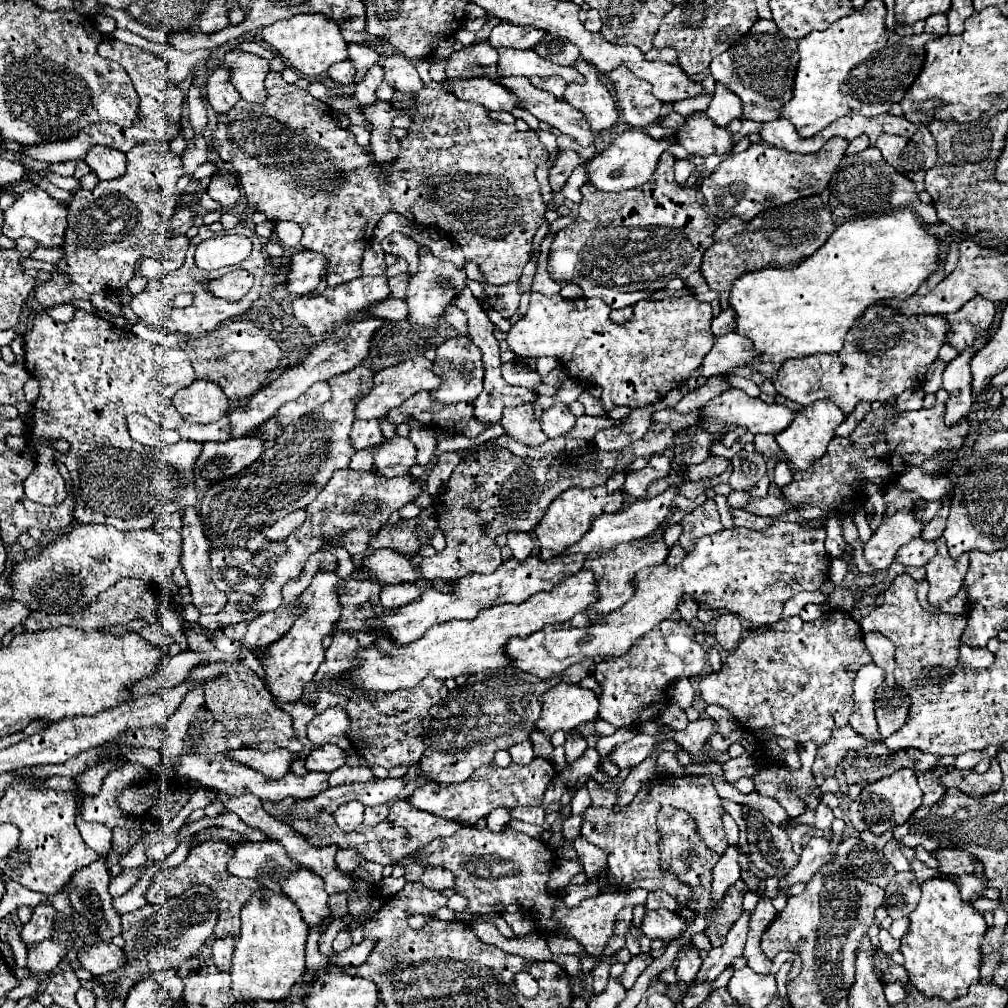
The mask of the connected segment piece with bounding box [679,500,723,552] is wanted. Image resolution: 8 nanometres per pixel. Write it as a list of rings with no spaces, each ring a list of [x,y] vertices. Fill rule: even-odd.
[[[705,500],[693,512],[685,514],[685,518],[681,520],[681,526],[683,526],[683,532],[679,538],[679,546],[685,552],[691,552],[695,548],[695,544],[699,542],[699,538],[721,532],[723,524],[719,520],[715,500]]]

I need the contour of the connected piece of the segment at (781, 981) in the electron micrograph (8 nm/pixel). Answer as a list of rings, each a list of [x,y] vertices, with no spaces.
[[[787,961],[782,965],[781,969],[776,973],[777,975],[775,975],[778,993],[780,996],[787,995],[786,978],[787,978],[787,974],[791,970],[791,967],[792,967],[792,962]]]

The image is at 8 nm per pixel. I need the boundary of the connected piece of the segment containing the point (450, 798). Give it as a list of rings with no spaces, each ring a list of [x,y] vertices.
[[[535,758],[527,766],[509,764],[505,768],[497,766],[495,762],[489,762],[485,766],[479,766],[471,778],[467,778],[461,784],[439,784],[439,782],[425,782],[421,788],[417,788],[409,802],[425,812],[431,812],[441,818],[459,820],[467,826],[473,826],[479,818],[485,818],[493,808],[517,808],[517,806],[539,806],[543,792],[549,784],[549,780],[555,776],[555,768],[545,758]]]

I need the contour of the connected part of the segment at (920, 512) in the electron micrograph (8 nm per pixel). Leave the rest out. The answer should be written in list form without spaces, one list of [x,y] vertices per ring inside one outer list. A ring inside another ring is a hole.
[[[921,500],[917,506],[915,506],[915,518],[921,520],[921,522],[929,522],[937,512],[939,512],[939,506],[941,502],[927,502],[927,500]]]

